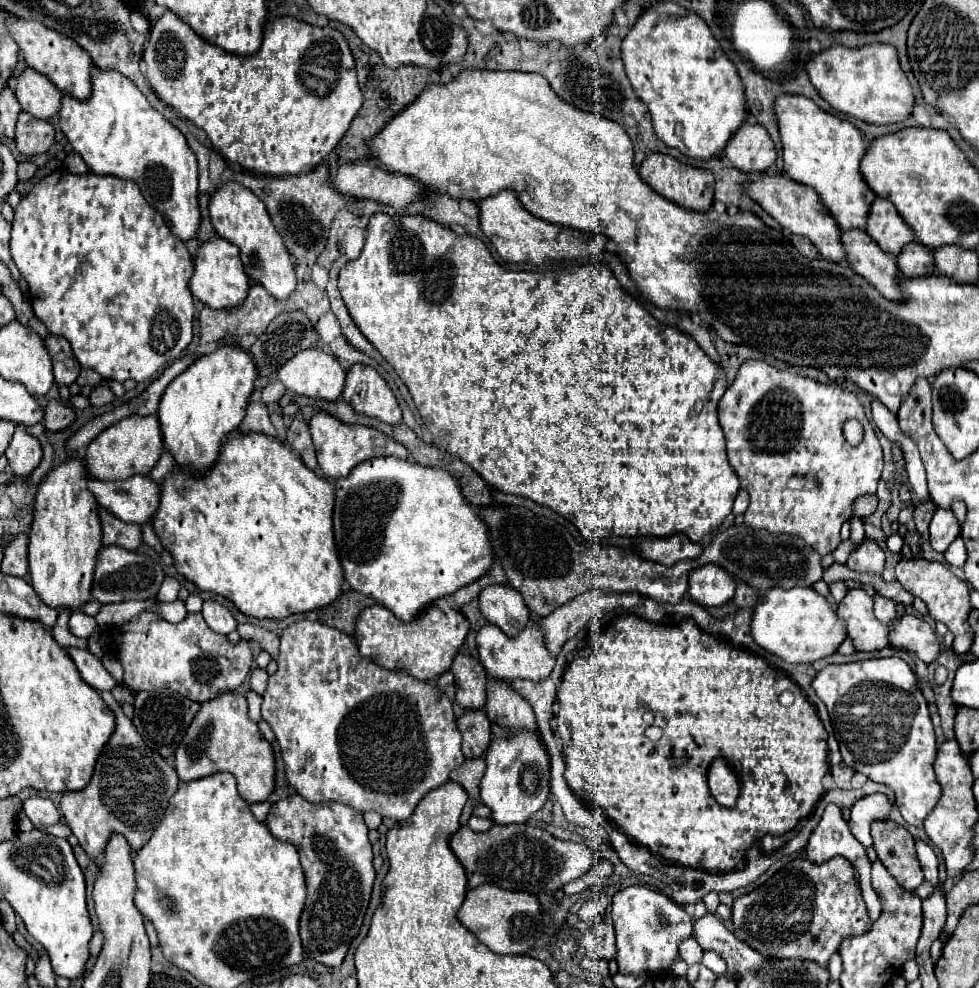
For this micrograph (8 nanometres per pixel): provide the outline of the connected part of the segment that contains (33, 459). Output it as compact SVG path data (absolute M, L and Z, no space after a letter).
M18 427L6 449L6 457L8 457L8 465L14 471L14 475L28 477L42 459L40 441L28 435L22 427Z

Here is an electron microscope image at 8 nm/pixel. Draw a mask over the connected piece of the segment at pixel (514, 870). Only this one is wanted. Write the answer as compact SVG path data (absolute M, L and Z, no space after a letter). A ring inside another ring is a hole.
M526 823L524 825L494 825L490 831L484 831L484 833L476 833L468 827L460 827L460 831L450 837L450 849L454 851L454 855L464 865L464 869L468 873L468 887L470 889L474 889L482 883L494 883L494 885L500 885L504 889L526 891L526 893L532 893L532 895L558 891L566 883L584 877L588 871L592 871L592 867L596 863L594 851L590 847L586 847L584 843L556 839L548 831L526 825Z

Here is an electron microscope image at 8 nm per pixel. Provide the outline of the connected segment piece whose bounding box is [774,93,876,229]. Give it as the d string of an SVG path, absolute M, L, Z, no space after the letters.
M780 95L774 101L778 119L784 173L804 185L816 189L824 207L832 213L840 229L864 229L868 207L876 193L864 183L860 173L860 159L866 151L862 133L846 119L820 109L804 95Z

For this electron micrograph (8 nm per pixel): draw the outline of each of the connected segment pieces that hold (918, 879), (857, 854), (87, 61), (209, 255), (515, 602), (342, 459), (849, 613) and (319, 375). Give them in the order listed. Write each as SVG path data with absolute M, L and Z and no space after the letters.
M874 821L872 839L878 859L884 863L888 873L904 889L918 889L924 881L924 873L916 857L914 837L908 831L900 831L900 825L894 821Z
M830 803L818 823L818 827L812 831L808 847L806 847L808 859L812 863L824 863L832 857L846 857L856 871L860 873L860 885L864 893L874 891L870 883L870 869L872 863L866 855L866 849L852 837L848 829L848 821L842 815L842 809L834 803Z
M20 17L8 19L6 29L12 35L12 39L18 43L20 53L24 55L24 61L28 67L46 75L60 91L72 93L76 99L86 99L90 95L92 59L80 45L76 45L76 41L72 41L70 37L64 37L62 33L56 33L36 21L24 21Z
M222 237L202 243L194 257L194 275L190 279L190 291L196 299L200 299L212 309L230 309L232 305L244 301L248 291L248 275L242 267L238 247Z
M510 585L484 587L478 597L478 605L488 623L498 625L510 637L518 635L524 629L530 615L524 599Z
M318 411L318 413L312 415L310 435L312 435L312 441L314 441L316 455L318 455L318 467L330 479L340 479L340 477L348 475L358 463L372 459L372 457L392 455L392 457L398 457L398 459L408 459L406 447L396 443L394 439L386 437L382 431L378 431L374 427L358 425L358 423L354 423L354 425L342 423L340 419L336 419L334 415L330 415L326 411Z
M848 589L836 609L858 651L876 651L888 645L888 627L876 621L872 603L872 597L864 589Z
M308 349L288 359L276 377L294 395L336 401L342 393L346 371L334 355Z

